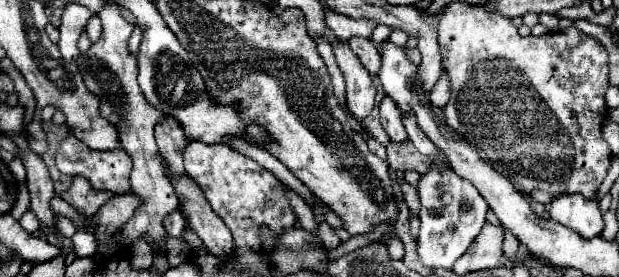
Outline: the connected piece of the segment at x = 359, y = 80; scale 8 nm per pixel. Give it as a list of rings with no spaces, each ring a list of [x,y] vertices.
[[[335,39],[331,41],[331,47],[347,83],[347,105],[357,119],[365,119],[375,109],[375,83],[371,75],[361,67],[361,61],[355,59],[349,41]]]

